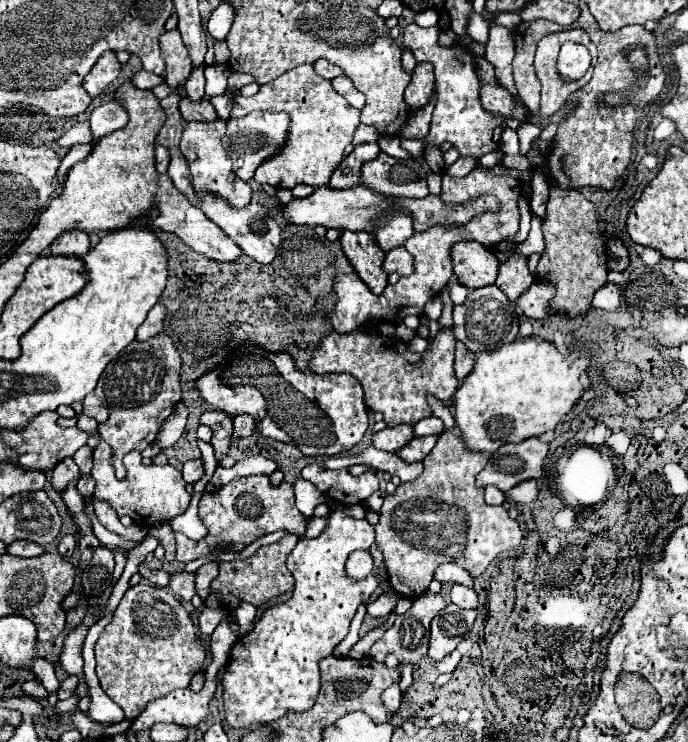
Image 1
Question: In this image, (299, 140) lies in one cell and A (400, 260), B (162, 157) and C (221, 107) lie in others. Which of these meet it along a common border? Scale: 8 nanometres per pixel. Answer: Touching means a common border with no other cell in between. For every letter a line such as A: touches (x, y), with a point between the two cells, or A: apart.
A: apart
B: apart
C: touches (231, 108)

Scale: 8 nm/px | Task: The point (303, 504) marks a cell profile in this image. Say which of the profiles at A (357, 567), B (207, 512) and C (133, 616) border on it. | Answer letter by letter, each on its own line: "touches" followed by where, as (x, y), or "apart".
A: apart
B: touches (296, 505)
C: apart

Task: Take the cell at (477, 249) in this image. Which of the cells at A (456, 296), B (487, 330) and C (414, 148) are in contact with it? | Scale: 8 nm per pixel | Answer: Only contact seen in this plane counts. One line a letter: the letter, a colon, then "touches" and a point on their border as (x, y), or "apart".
A: touches (459, 282)
B: touches (483, 286)
C: apart

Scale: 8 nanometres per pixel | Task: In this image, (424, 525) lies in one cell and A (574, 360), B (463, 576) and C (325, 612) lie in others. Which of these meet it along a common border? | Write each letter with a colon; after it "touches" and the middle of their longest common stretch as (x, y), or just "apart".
A: touches (467, 448)
B: touches (453, 563)
C: touches (374, 534)

